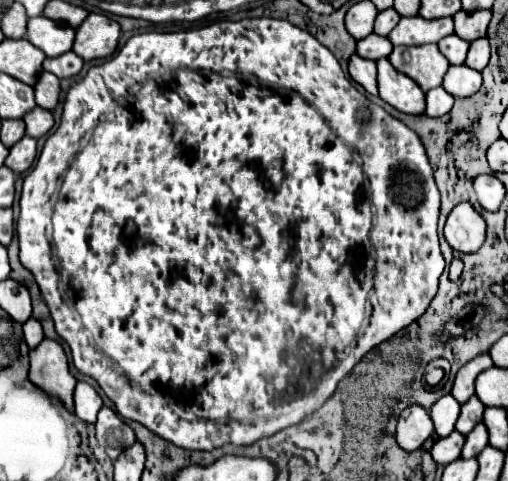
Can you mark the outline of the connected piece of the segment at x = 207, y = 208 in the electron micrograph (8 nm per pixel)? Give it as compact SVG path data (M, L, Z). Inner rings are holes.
M246 18L246 20L240 20L240 22L228 22L228 20L226 20L226 22L214 22L214 24L210 24L210 26L202 26L202 28L190 28L190 29L186 29L186 30L184 30L184 32L146 32L146 34L136 34L136 36L132 36L132 38L130 38L130 40L128 40L128 42L126 42L126 44L124 44L124 46L122 46L122 50L120 50L120 52L118 52L118 54L114 54L114 56L112 56L112 58L110 58L110 60L106 60L106 62L104 62L104 64L100 64L100 66L92 66L92 68L90 68L90 70L88 70L88 74L86 74L86 76L84 76L84 78L82 78L82 80L80 80L80 82L78 82L78 84L74 84L74 86L72 86L72 88L70 88L70 90L68 90L68 94L66 94L66 100L64 100L64 112L62 112L62 116L61 116L61 122L60 122L60 126L58 126L58 128L57 128L57 129L56 129L56 131L55 131L55 132L53 132L53 133L51 133L51 134L50 134L50 135L49 135L49 137L48 137L48 138L47 138L47 140L46 140L46 144L44 144L44 148L42 148L42 152L40 152L40 158L38 158L38 162L36 162L36 166L34 166L34 170L32 170L32 172L30 172L30 174L28 174L28 176L26 176L26 180L24 180L24 188L22 188L22 198L20 198L20 215L19 215L19 218L18 218L18 220L17 220L17 222L16 222L16 232L17 232L17 235L18 235L18 238L19 238L19 259L20 259L20 262L22 262L22 264L24 264L24 266L26 266L26 268L28 268L28 270L30 270L30 272L32 272L32 274L34 274L34 278L36 278L36 282L38 282L38 286L40 286L40 292L42 292L42 294L44 294L44 300L46 300L46 304L48 304L48 308L50 308L50 314L52 314L52 320L54 320L54 326L56 326L56 332L58 332L58 336L60 336L60 338L62 338L62 340L63 340L63 341L64 341L64 342L66 342L66 344L68 344L68 346L70 346L70 350L72 350L72 360L74 360L74 364L76 364L76 368L78 368L78 370L80 370L80 372L82 372L82 374L86 374L86 376L92 376L92 378L94 378L94 380L96 380L96 382L98 382L98 384L100 384L100 388L102 388L102 390L104 390L104 392L106 392L106 396L108 396L108 398L110 398L110 400L112 400L112 402L114 402L114 404L116 404L116 412L118 412L118 414L120 414L120 416L124 416L124 418L130 418L130 420L136 420L136 422L140 422L140 424L144 424L144 426L146 426L146 428L148 428L148 430L152 430L152 432L154 432L154 434L158 434L158 436L162 436L162 438L164 438L164 440L170 440L170 442L172 442L172 444L176 444L176 446L182 446L182 448L192 448L192 450L214 450L214 448L220 448L220 446L224 446L224 444L228 444L228 442L232 442L232 444L252 444L252 442L256 442L256 440L260 440L260 438L264 438L264 436L272 436L272 434L276 434L276 432L278 432L278 430L282 430L282 428L288 428L288 426L292 426L292 424L296 424L296 422L300 422L300 420L302 420L302 418L304 418L304 416L308 416L308 414L312 414L312 412L314 412L314 410L318 410L318 408L320 408L320 406L322 406L322 404L324 404L324 402L326 402L326 398L330 398L330 396L332 396L332 392L334 392L334 390L336 390L336 384L338 384L338 382L340 382L340 380L342 380L342 378L344 378L344 376L346 376L346 374L348 374L348 372L350 372L350 370L352 370L352 366L354 366L354 364L356 364L356 362L358 362L358 360L360 360L360 358L362 358L362 356L364 356L364 354L366 354L366 352L368 352L368 350L370 350L370 348L372 348L372 346L376 346L376 344L380 344L380 342L382 342L382 340L386 340L386 338L390 338L390 336L394 336L394 334L396 334L396 332L398 332L398 330L402 330L402 328L406 328L406 326L408 326L408 324L410 324L410 322L412 322L412 320L416 320L416 318L420 318L420 316L422 316L422 314L424 314L424 312L426 312L426 308L428 308L428 304L430 304L430 300L432 300L432 298L434 298L434 294L436 294L436 290L438 290L438 278L440 278L440 274L442 274L442 270L444 270L444 256L442 256L442 252L440 252L440 244L438 244L438 230L436 230L436 228L438 228L438 210L440 210L440 194L438 194L438 188L436 188L436 184L434 184L434 176L432 176L432 168L430 168L430 162L428 162L428 156L426 156L426 150L424 150L424 144L422 144L422 140L420 140L420 138L418 138L418 136L416 136L416 132L414 132L414 130L410 130L410 128L406 128L406 126L404 126L404 124L402 124L402 122L400 122L400 120L398 120L398 118L394 118L394 116L390 116L390 114L388 114L388 112L386 112L386 110L384 110L384 108L380 108L380 106L378 106L378 104L374 104L374 102L370 102L370 100L368 100L368 98L366 98L366 96L364 96L364 94L360 94L360 92L358 92L358 90L356 90L356 88L354 88L354 86L352 86L352 84L350 84L350 80L348 80L348 78L346 78L346 76L344 76L344 72L342 72L342 68L340 68L340 64L338 64L338 60L336 60L336 58L334 58L334 54L332 54L332 52L330 52L330 50L328 50L328 48L326 48L326 46L322 46L322 44L320 44L320 42L318 42L318 40L316 40L316 38L314 38L314 36L310 36L310 34L308 34L308 32L304 32L304 30L302 30L302 28L298 28L298 26L294 26L294 24L290 24L290 22L288 22L288 20L276 20L276 18ZM100 122L106 122L106 124L110 124L110 122L112 122L112 128L110 128L110 130L112 130L112 132L120 132L120 134L118 134L118 142L116 142L116 144L114 144L114 142L112 142L112 148L96 148L96 144L88 144L88 146L86 146L86 148L84 148L84 150L80 150L80 140L82 140L82 138L84 138L84 134L86 134L86 132L92 132L92 130L94 130L94 128L96 128L96 126L98 126L98 124L100 124ZM158 148L186 148L186 156L184 156L184 154L182 154L182 152L176 152L176 154L178 154L178 156L174 156L174 152L156 152L156 150L158 150ZM352 152L354 152L354 154L356 154L356 156L358 156L358 162L360 162L360 164L362 164L362 166L360 166L360 164L358 164L358 162L356 162L356 160L354 160L354 158L352 158ZM364 174L366 174L366 176L368 176L368 180L370 180L370 188L372 188L372 192L374 192L374 206L376 206L376 220L374 220L374 226L372 226L372 232L370 232L370 238L372 238L372 244L374 244L374 248L376 248L376 274L374 274L374 272L372 272L372 262L370 262L370 258L368 258L368 256L366 256L366 252L368 252L368 248L370 248L370 240L368 240L368 230L370 230L370 224L372 224L372 212L370 212L370 208L366 208L366 206L364 206L364 190L362 190L362 188L364 188L364 184L366 184L366 178L364 178ZM254 272L258 272L258 276L260 276L260 282L256 282L256 280L250 280L250 276L254 276ZM372 274L374 274L374 292L372 292L372 296L370 296L370 302L372 302L372 316L370 316L370 324L368 324L368 326L366 326L366 330L364 330L364 336L358 336L358 340L356 340L356 332L358 332L358 334L360 334L360 326L362 326L362 320L364 320L364 304L366 304L366 296L368 296L368 292L370 292L370 290L372 290ZM308 356L310 356L310 374L300 374L300 366L302 366L302 364L306 364L306 360L308 360ZM288 372L292 372L292 374L296 374L296 380L294 380L294 378L292 378L292 380L290 380L290 384L288 384L288 386L286 386L286 388L284 388L284 384L282 384L282 382L280 382L280 380L288 380L288 376L286 376L286 374L288 374ZM270 388L284 388L284 390L282 390L282 392L280 392L280 394L278 394L278 396L282 396L282 398L278 398L278 400L276 400L276 398L270 398L270 400L268 400L268 396L264 396L264 394L266 394L266 392L268 392L268 390L270 390ZM182 410L184 410L184 412L194 412L194 414L196 414L196 418L194 418L194 420L188 420L188 418L184 418L184 416L182 416Z

